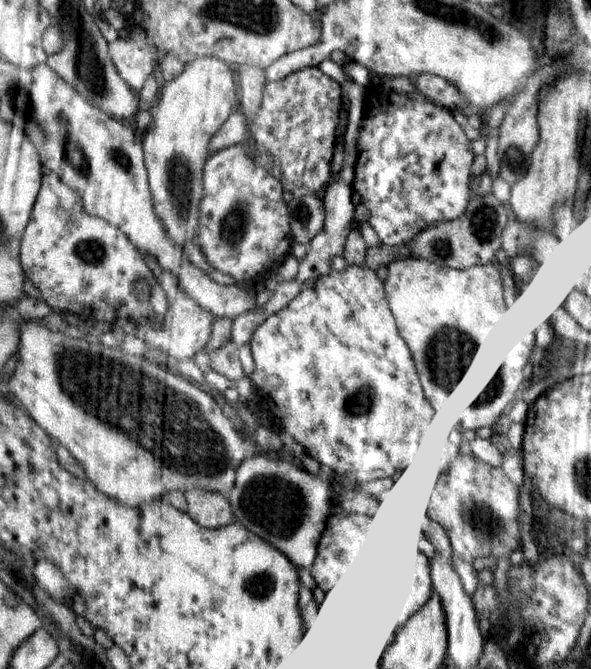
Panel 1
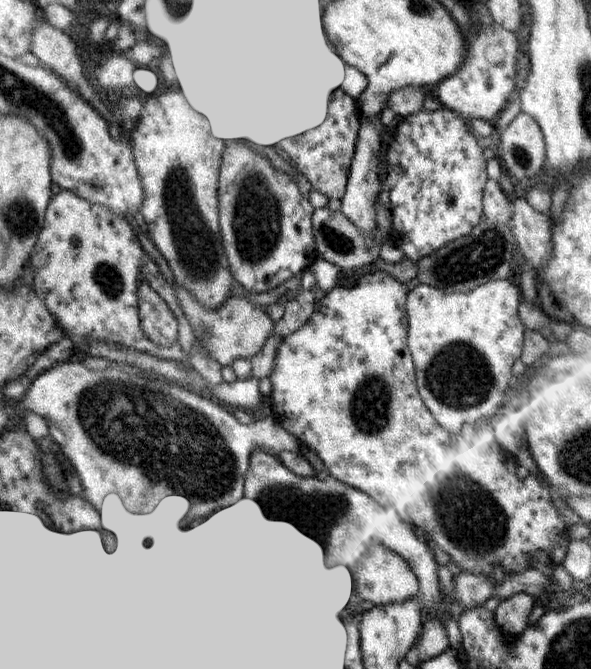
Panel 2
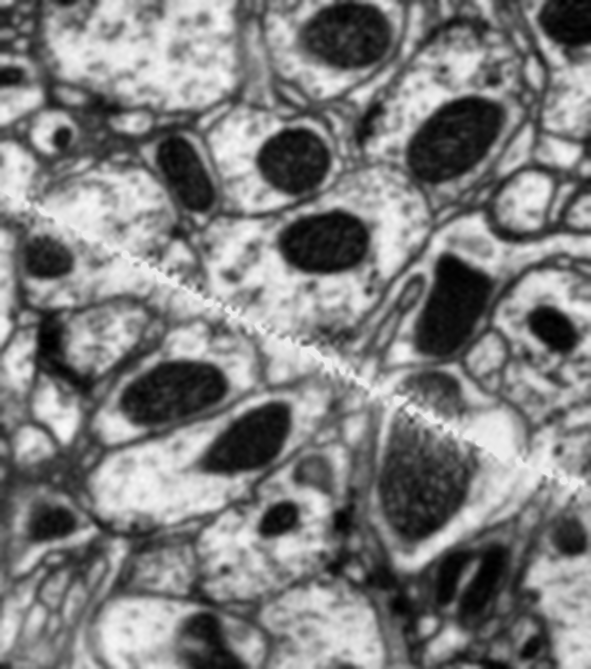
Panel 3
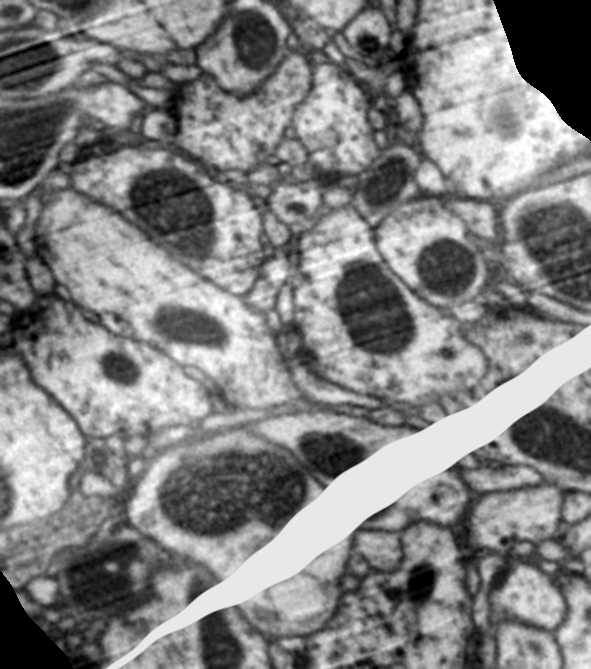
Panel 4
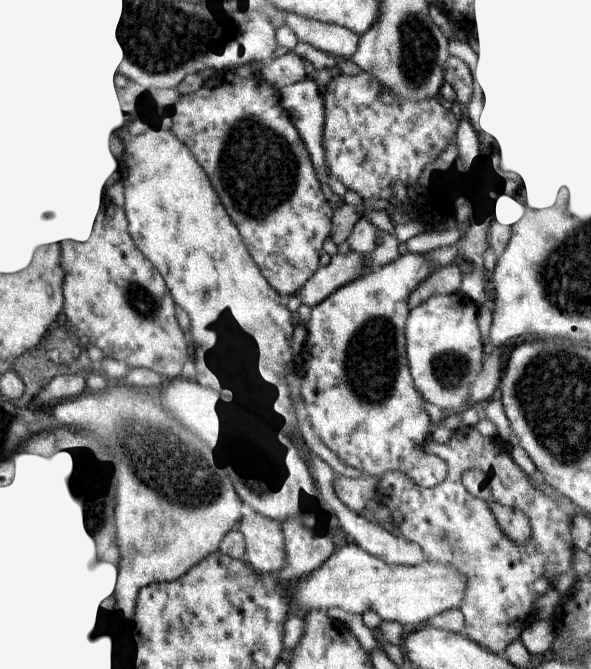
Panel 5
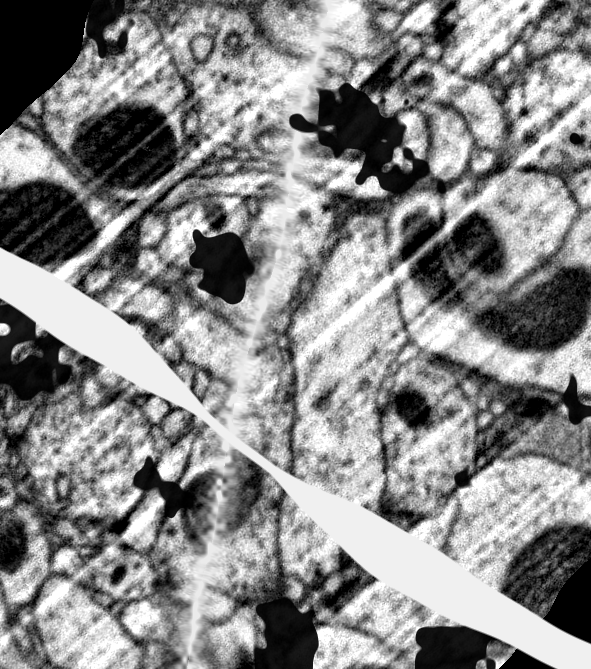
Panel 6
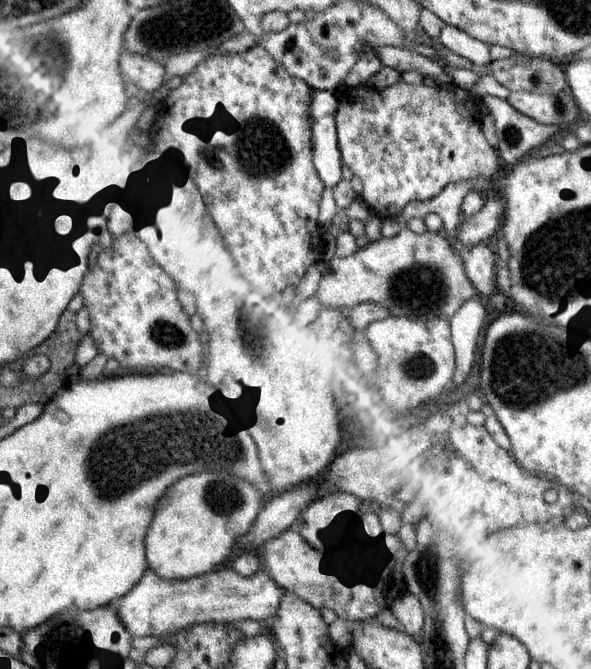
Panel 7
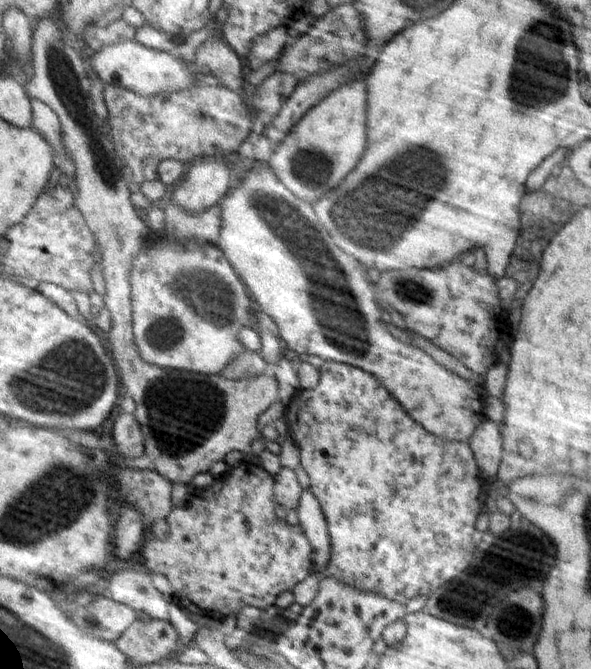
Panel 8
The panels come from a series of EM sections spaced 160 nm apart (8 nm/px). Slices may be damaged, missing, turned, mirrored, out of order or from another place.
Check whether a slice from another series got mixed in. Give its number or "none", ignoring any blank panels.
none

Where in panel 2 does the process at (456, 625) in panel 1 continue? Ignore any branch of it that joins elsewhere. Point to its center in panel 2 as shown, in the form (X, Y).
(318, 525)

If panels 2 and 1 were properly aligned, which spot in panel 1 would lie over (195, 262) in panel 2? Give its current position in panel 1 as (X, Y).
(185, 246)

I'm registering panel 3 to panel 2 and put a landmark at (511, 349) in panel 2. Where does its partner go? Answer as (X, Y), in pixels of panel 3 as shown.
(263, 109)

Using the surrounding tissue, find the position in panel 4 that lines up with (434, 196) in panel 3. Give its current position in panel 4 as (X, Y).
(467, 400)

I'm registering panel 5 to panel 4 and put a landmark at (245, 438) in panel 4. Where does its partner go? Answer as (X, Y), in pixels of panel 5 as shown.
(198, 413)

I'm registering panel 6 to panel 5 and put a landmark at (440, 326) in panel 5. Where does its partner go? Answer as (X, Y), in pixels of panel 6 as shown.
(185, 244)

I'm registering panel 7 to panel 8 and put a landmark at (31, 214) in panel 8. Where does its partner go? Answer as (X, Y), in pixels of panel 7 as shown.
(503, 526)

